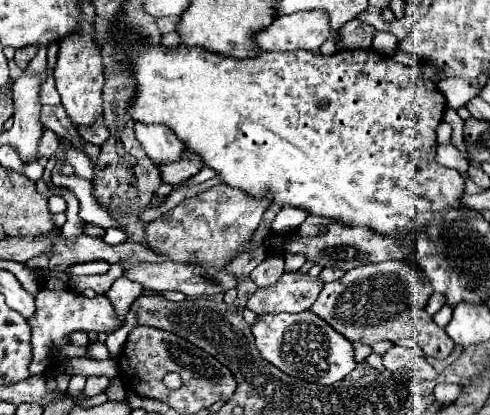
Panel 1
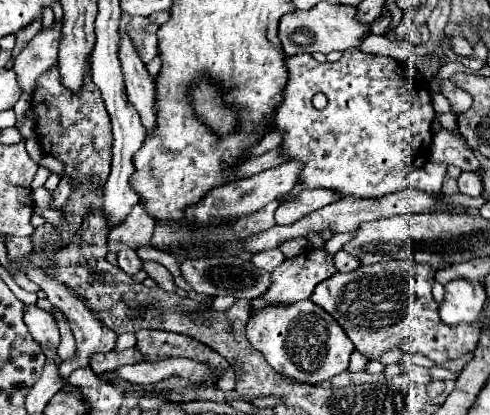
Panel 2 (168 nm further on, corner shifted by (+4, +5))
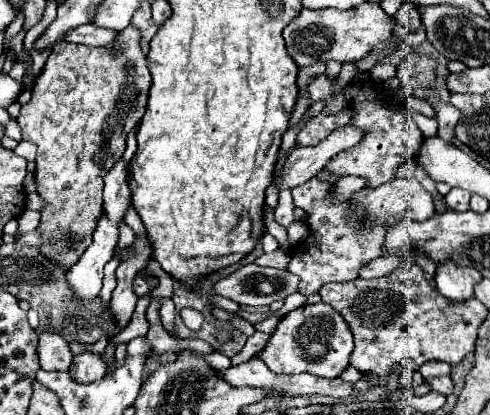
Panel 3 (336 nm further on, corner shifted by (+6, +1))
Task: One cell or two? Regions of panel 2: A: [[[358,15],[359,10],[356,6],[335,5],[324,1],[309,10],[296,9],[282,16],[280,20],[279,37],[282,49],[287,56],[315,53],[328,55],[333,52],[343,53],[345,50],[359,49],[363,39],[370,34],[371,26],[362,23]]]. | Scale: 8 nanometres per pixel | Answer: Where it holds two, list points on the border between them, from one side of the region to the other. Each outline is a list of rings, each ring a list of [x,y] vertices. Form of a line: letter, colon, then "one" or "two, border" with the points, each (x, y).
A: one

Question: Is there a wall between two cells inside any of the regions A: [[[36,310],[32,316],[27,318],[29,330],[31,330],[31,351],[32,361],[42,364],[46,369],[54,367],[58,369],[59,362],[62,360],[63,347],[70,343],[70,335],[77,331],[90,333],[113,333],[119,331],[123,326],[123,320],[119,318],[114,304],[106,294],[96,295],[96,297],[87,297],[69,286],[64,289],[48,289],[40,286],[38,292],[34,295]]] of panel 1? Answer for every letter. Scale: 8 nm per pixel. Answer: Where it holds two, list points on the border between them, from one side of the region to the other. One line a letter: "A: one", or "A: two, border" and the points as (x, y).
A: one

